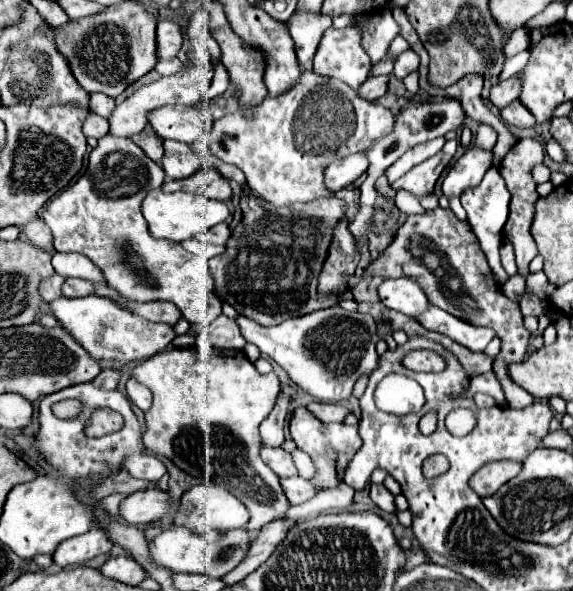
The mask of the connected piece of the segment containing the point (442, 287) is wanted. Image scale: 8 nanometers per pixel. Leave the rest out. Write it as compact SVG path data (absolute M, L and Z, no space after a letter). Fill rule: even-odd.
M437 208L437 210L427 210L421 216L409 216L405 224L397 230L397 236L391 242L391 246L387 246L387 250L365 272L379 274L383 278L413 276L419 282L419 286L425 290L433 306L469 324L491 326L501 340L501 352L493 362L493 370L503 384L509 408L521 410L535 402L535 398L529 396L529 392L525 392L521 386L509 380L503 368L509 362L521 362L525 358L531 332L523 326L523 314L519 306L511 302L497 284L469 224L461 222L453 214L453 210Z

